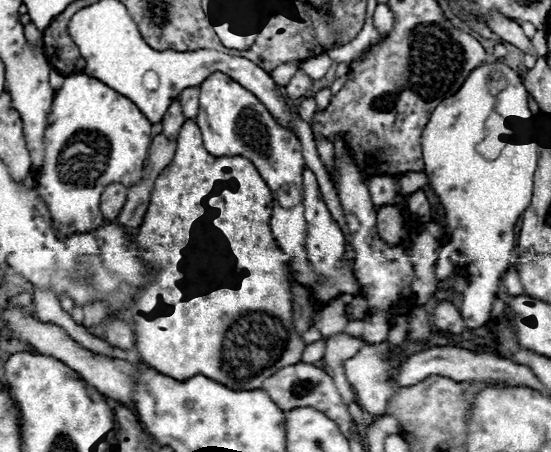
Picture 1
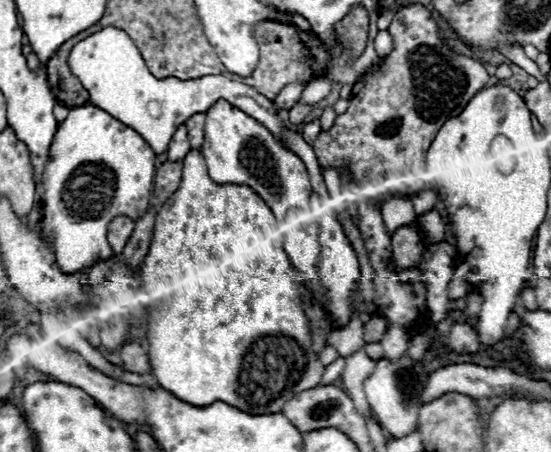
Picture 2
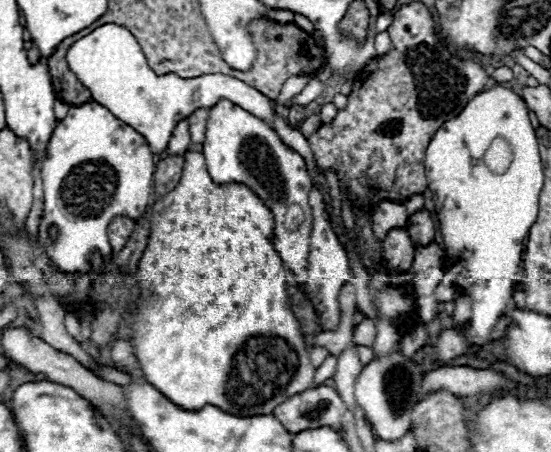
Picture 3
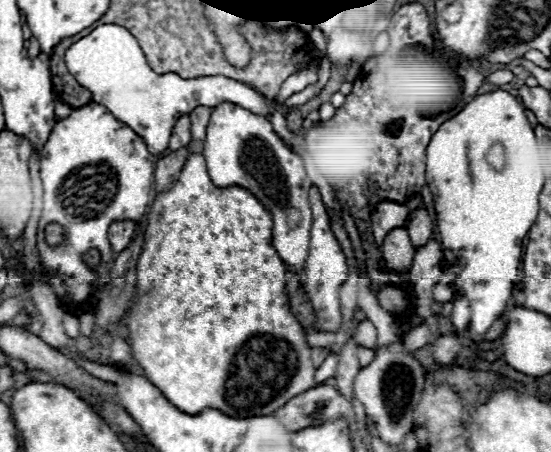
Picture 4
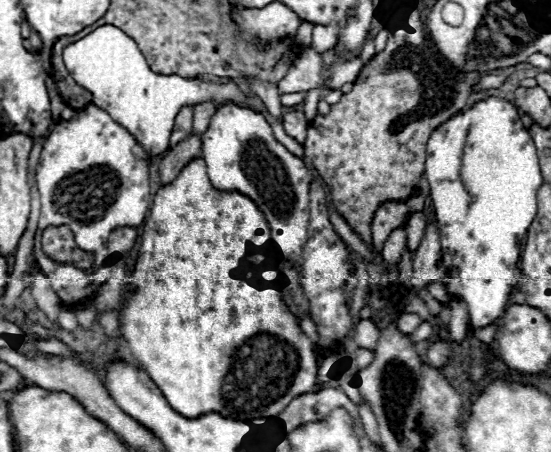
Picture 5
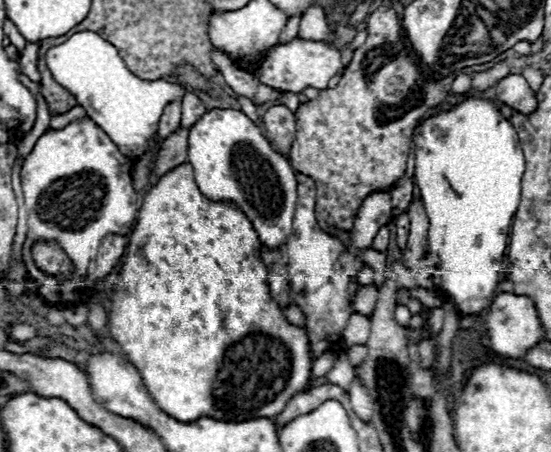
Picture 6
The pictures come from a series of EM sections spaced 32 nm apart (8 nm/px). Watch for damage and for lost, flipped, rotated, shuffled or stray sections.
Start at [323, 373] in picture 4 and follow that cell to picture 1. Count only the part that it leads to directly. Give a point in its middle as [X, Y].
[313, 352]

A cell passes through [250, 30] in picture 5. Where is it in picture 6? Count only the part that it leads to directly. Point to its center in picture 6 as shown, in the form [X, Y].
[245, 34]

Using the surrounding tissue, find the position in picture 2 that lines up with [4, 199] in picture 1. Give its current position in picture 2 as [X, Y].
[10, 231]

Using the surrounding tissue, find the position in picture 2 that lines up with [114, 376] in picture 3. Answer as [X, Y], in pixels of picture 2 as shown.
[123, 376]

